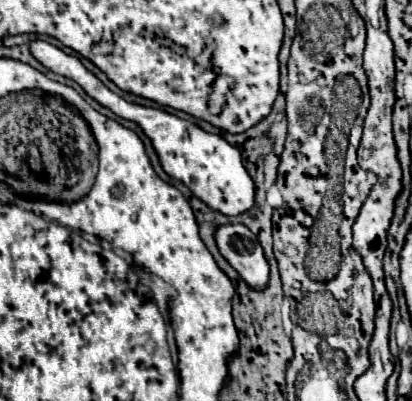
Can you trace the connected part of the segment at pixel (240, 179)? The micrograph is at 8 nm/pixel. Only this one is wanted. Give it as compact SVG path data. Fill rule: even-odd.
M34 40L30 44L30 52L48 70L52 70L60 76L66 76L66 78L74 80L76 84L80 84L88 96L98 100L102 106L110 108L116 116L120 116L124 120L134 120L136 124L140 124L140 128L152 140L152 146L160 158L164 172L172 178L176 176L178 180L182 180L192 190L192 194L196 198L200 198L204 204L208 204L212 210L222 212L226 216L238 216L238 214L252 208L254 182L242 164L240 150L230 146L224 138L220 138L216 134L208 134L208 132L200 130L196 124L182 120L174 114L168 114L164 110L148 108L148 106L140 106L140 104L124 100L122 96L108 90L90 70L86 70L84 64L76 56L66 54L60 48L56 48L44 40Z

